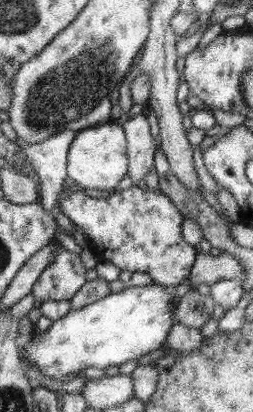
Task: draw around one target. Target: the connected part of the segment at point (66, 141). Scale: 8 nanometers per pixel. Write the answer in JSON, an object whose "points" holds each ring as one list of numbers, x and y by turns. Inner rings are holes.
{"points":[[60,131,39,143,28,144,23,140,17,143,40,177,39,202,47,213,55,211,59,192,67,179,67,156,75,136,76,131]]}

